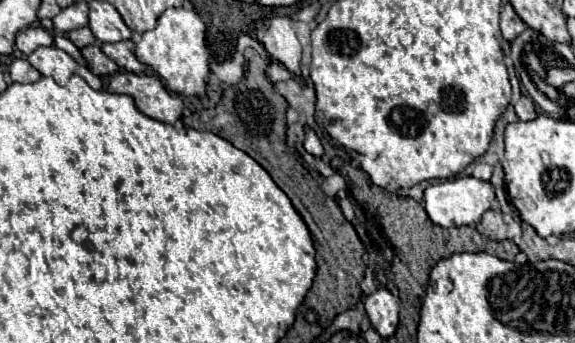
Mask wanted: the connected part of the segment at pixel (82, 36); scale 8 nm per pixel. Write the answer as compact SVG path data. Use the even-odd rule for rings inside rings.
M88 26L68 32L68 38L70 38L78 48L84 48L84 46L88 46L88 44L96 44L96 38L94 38L94 34L92 34L92 30L90 30Z

